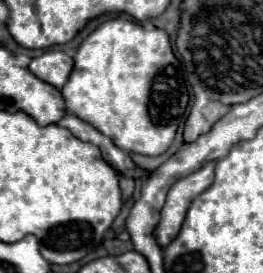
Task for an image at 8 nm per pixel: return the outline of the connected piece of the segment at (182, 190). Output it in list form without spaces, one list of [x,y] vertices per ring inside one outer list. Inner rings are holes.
[[[207,163],[203,169],[187,175],[187,177],[181,177],[169,189],[167,201],[161,209],[161,219],[159,219],[157,227],[153,229],[153,235],[155,235],[155,241],[159,247],[167,247],[179,235],[179,229],[183,225],[183,219],[185,219],[185,213],[187,213],[191,201],[211,185],[213,167],[215,167],[215,163]]]

